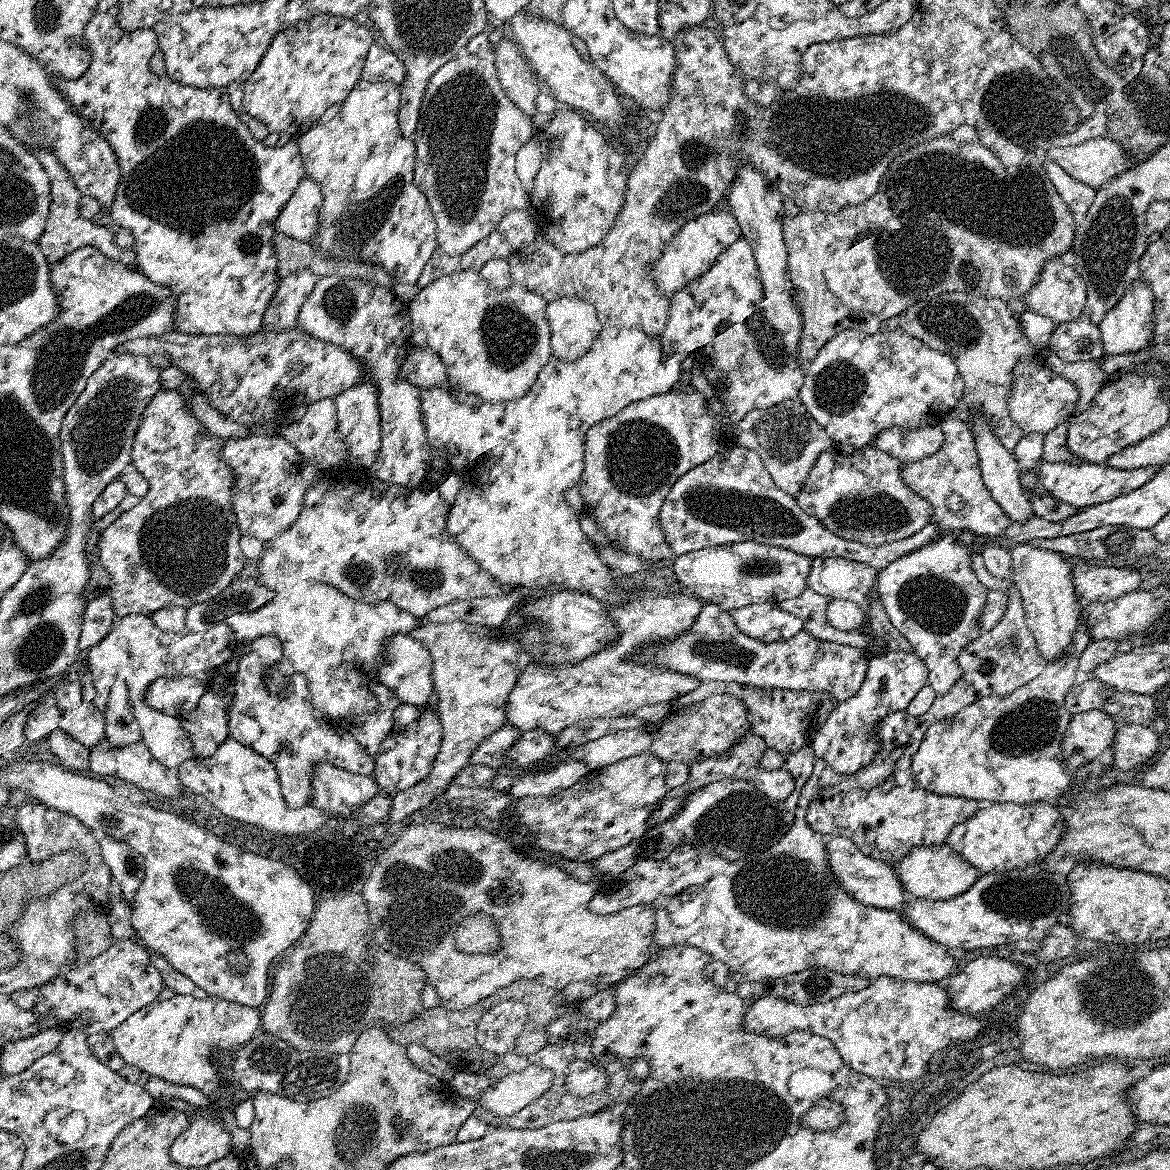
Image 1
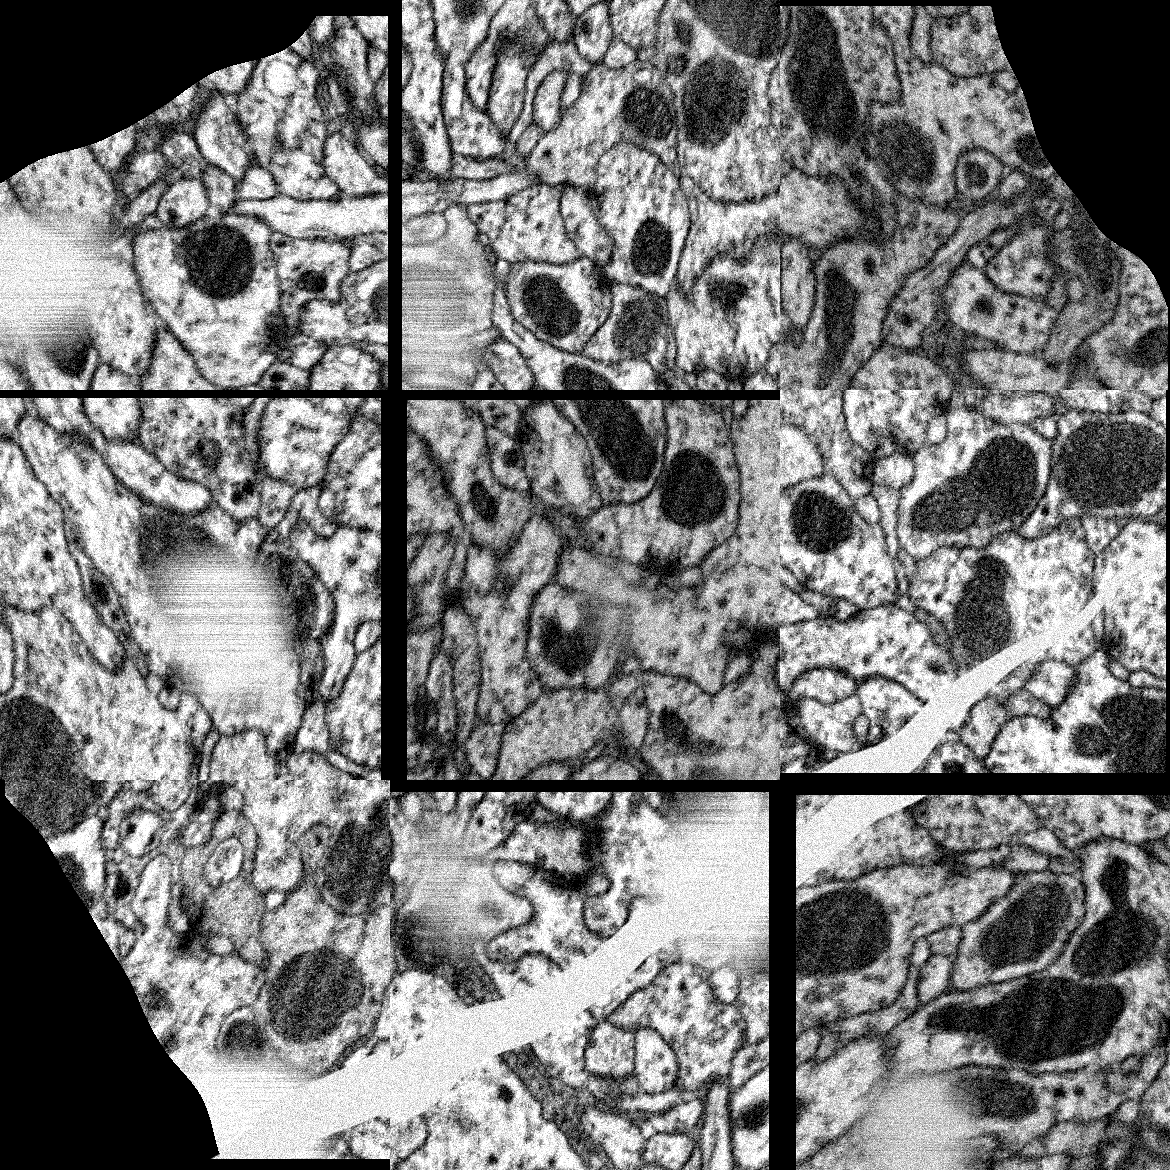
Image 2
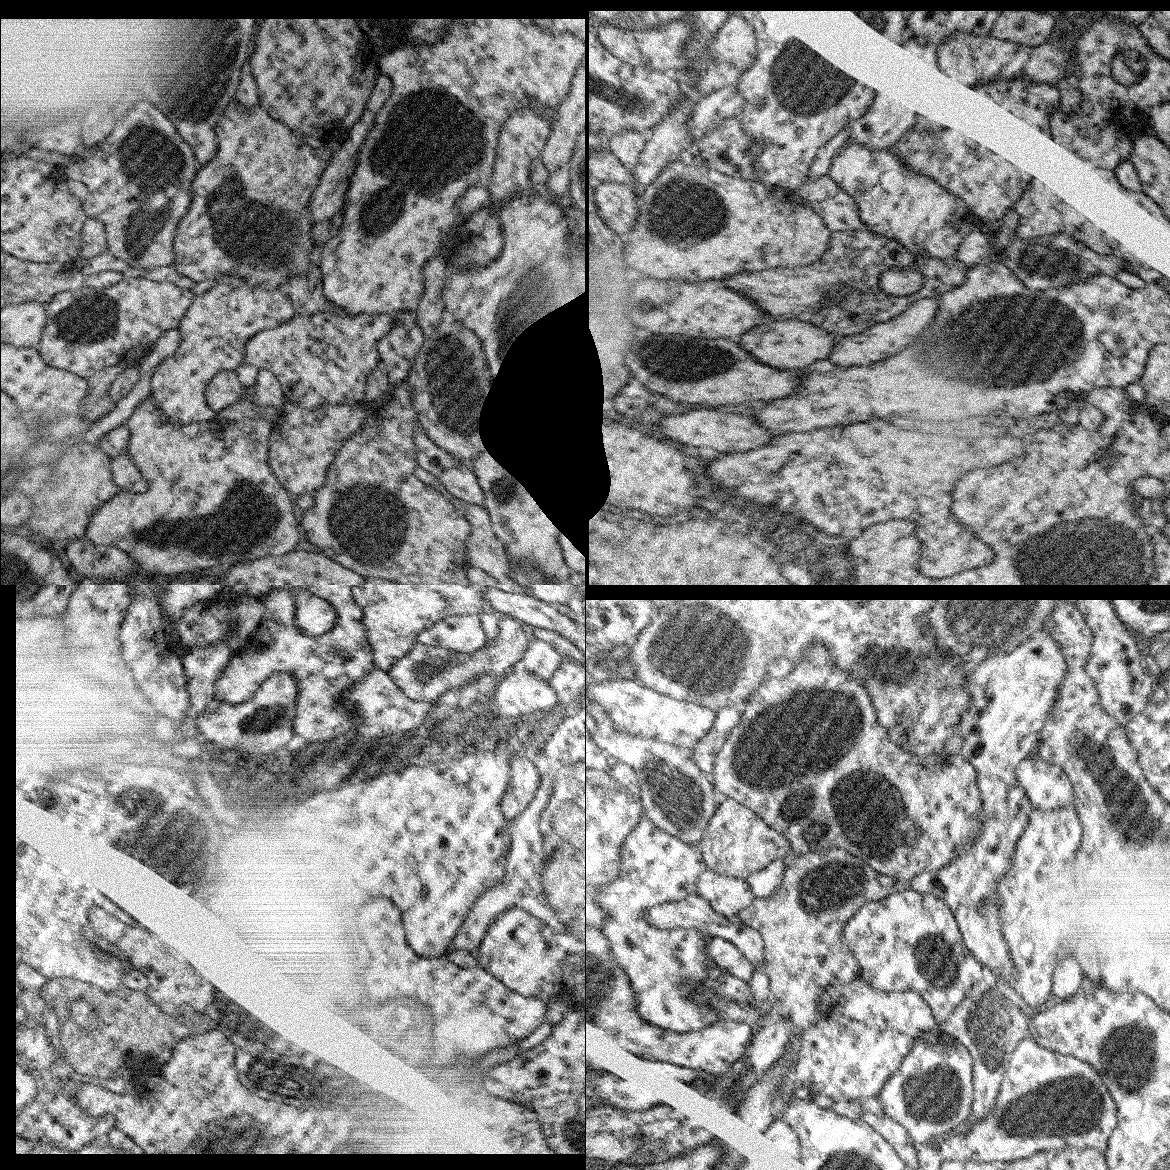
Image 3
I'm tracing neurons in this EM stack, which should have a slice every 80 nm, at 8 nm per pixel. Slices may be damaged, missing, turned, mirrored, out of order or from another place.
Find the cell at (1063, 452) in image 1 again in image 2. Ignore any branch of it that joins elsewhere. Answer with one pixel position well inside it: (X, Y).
(605, 112)

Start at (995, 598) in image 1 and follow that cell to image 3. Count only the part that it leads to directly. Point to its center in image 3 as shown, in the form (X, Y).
(709, 111)

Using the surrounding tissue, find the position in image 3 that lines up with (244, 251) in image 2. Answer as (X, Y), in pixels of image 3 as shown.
(692, 188)

